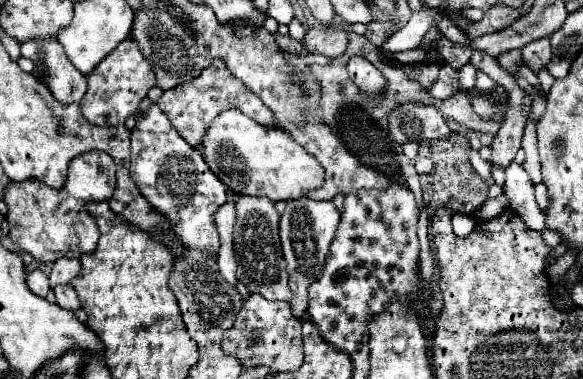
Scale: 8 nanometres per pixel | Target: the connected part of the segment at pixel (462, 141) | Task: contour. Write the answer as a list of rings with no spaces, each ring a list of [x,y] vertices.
[[[452,132],[450,138],[436,140],[430,144],[432,144],[434,170],[426,176],[420,176],[428,216],[432,216],[440,206],[450,206],[454,212],[474,214],[482,206],[482,202],[488,198],[488,188],[494,184],[494,178],[490,176],[488,180],[484,180],[474,172],[474,168],[470,166],[470,160],[468,160],[470,142],[466,136]]]

